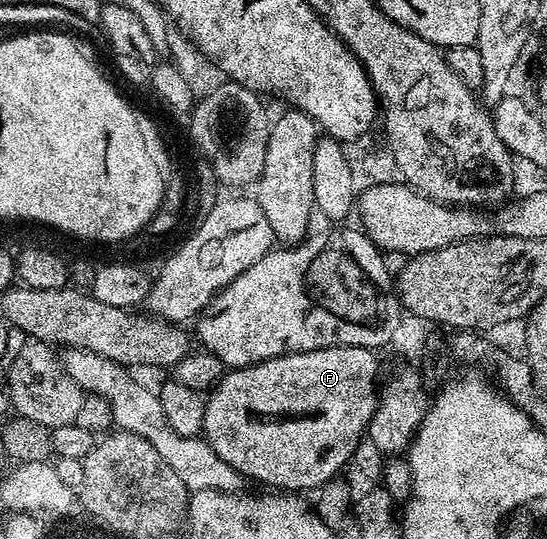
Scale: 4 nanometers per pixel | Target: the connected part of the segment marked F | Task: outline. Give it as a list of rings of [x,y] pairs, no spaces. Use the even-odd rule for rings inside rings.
[[[330,346],[300,354],[282,354],[276,358],[259,362],[255,366],[228,369],[217,385],[206,395],[202,437],[213,448],[213,452],[217,452],[217,456],[221,456],[221,460],[225,460],[225,464],[229,464],[229,468],[233,468],[237,473],[243,475],[244,479],[251,481],[252,478],[255,482],[264,482],[267,485],[264,487],[274,488],[279,492],[318,491],[321,486],[336,477],[346,467],[358,442],[365,438],[367,425],[375,411],[377,387],[381,382],[379,358],[375,354],[378,353],[370,346]]]

